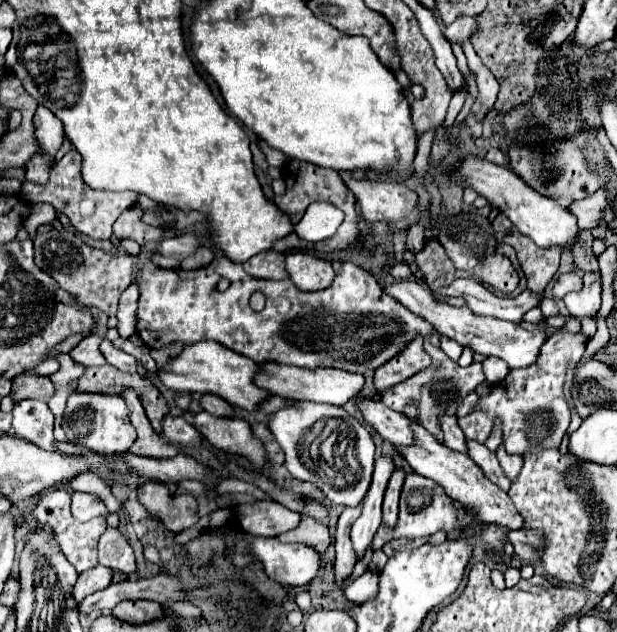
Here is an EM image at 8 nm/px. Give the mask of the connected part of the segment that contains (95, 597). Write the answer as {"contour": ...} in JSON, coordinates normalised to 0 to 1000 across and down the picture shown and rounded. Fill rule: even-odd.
{"contour":[[[253,910],[227,919],[191,919],[178,922],[172,932],[156,935],[143,941],[136,951],[126,954],[130,973],[143,973],[149,967],[165,967],[165,964],[182,964],[188,954],[201,948],[243,948],[266,954],[272,948],[288,951],[295,948],[295,926],[272,910]]]}

